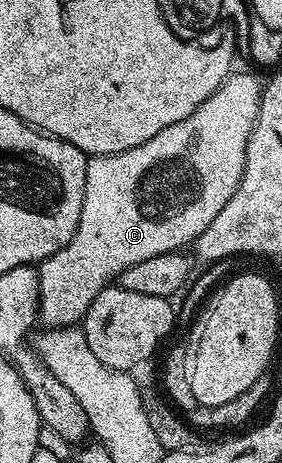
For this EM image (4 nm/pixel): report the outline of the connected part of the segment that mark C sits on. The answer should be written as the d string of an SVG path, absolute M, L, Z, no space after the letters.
M232 72L221 87L181 123L165 127L153 135L149 143L133 147L124 153L104 157L88 156L85 171L85 199L81 203L81 219L77 231L61 251L38 262L39 270L39 316L38 320L47 327L75 327L89 311L89 303L97 299L102 289L118 278L125 267L133 263L145 263L153 255L165 255L188 248L213 219L217 211L229 203L233 191L241 183L243 164L247 154L247 140L259 114L261 81L251 73Z

